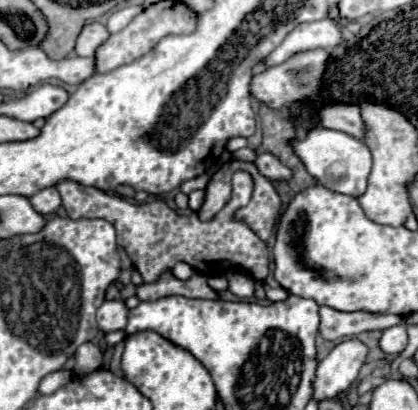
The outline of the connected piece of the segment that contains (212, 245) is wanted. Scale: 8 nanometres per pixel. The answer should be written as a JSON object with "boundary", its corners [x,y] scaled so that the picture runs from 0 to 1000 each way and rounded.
{"boundary":[[[562,417],[553,437],[557,466],[548,495],[529,510],[529,520],[495,539],[481,539],[471,520],[428,524],[414,510],[404,510],[390,490],[361,490],[342,500],[304,495],[294,480],[261,476],[227,456],[203,456],[179,441],[146,441],[127,451],[151,490],[151,505],[170,534],[189,529],[237,529],[251,539],[266,539],[280,563],[280,598],[299,607],[309,602],[309,632],[328,646],[333,666],[342,671],[342,685],[361,690],[376,685],[380,671],[400,656],[414,656],[423,637],[452,641],[467,661],[495,671],[538,671],[557,661],[562,651],[577,651],[581,661],[596,661],[615,680],[634,680],[644,666],[644,612],[634,588],[624,588],[596,549],[581,539],[557,539],[557,520],[567,505],[586,505],[600,471],[605,471],[605,437],[591,417]]]}

